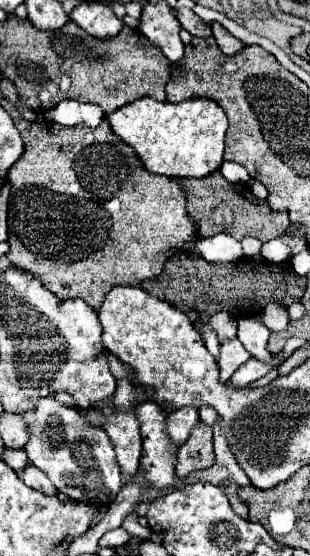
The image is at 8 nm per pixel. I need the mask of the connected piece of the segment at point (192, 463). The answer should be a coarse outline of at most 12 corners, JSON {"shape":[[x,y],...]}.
{"shape":[[199,423],[177,451],[177,475],[215,461],[211,427]]}

